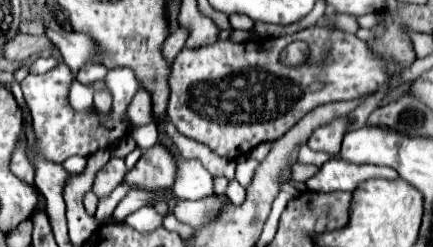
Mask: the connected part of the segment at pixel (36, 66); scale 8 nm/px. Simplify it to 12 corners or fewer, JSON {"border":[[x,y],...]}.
{"border":[[38,57],[30,65],[30,73],[46,73],[56,67],[56,59]]}

